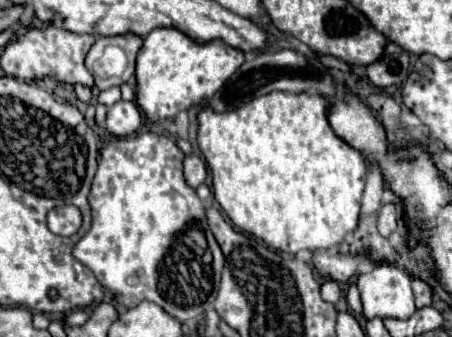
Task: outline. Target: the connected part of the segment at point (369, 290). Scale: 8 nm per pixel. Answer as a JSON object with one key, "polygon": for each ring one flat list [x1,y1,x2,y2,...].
{"polygon":[[378,263,356,281,366,319,408,319,416,311,412,277,388,263]]}

